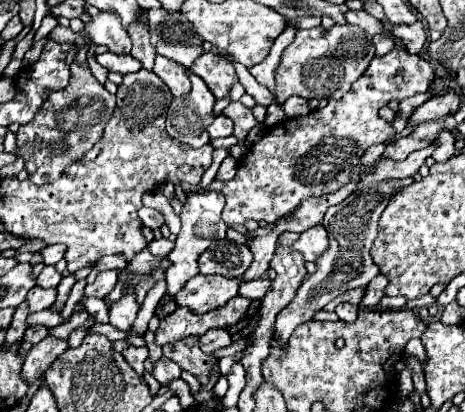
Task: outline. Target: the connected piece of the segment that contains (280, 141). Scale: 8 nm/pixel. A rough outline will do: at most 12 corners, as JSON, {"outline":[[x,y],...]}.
{"outline":[[394,47],[338,101],[270,129],[224,193],[228,227],[276,223],[396,135],[388,101],[426,93]]}

